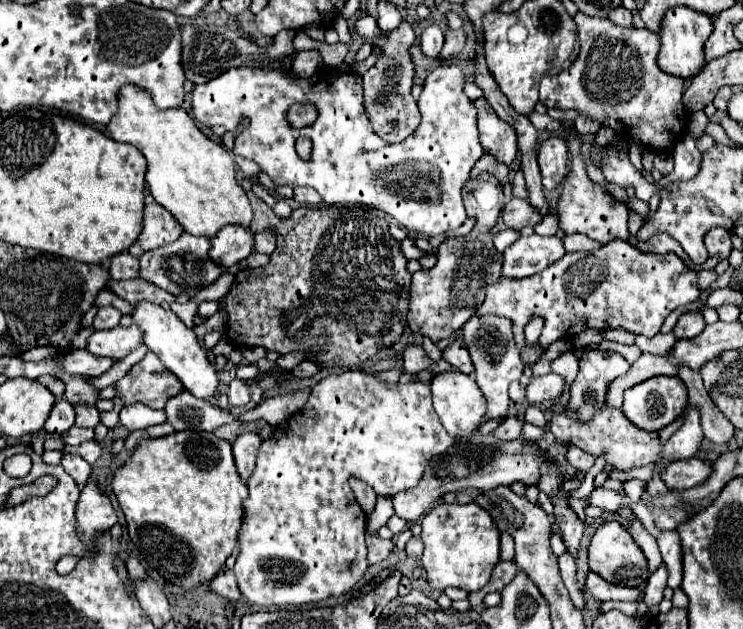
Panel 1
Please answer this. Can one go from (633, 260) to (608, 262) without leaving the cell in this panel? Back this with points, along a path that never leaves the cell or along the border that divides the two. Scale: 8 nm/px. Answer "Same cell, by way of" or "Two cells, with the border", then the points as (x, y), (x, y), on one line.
Same cell, by way of (621, 267)

